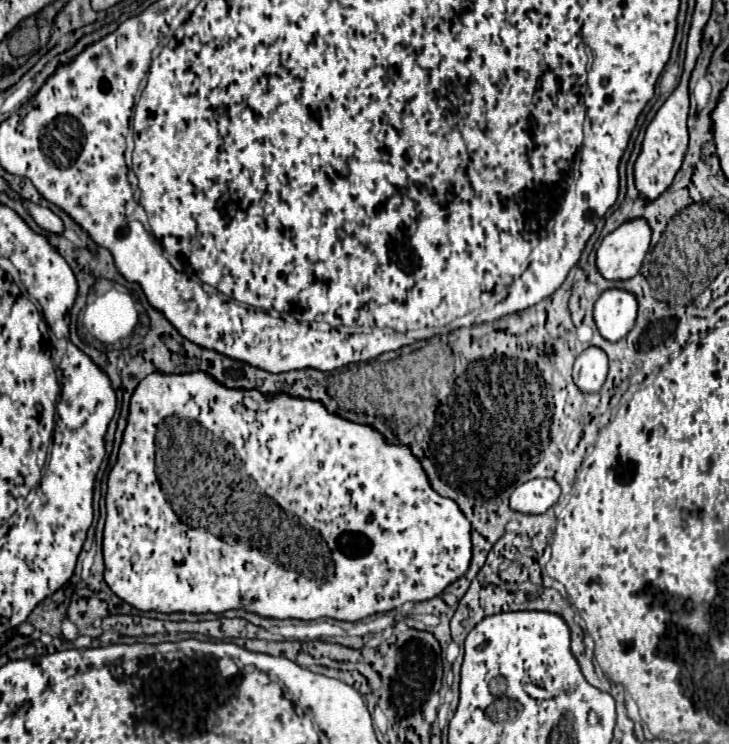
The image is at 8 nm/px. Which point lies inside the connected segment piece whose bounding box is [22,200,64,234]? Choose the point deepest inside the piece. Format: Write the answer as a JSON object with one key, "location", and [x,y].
{"location":[46,219]}

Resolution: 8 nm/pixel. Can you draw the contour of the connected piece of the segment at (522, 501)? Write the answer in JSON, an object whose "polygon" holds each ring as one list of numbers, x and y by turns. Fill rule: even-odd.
{"polygon":[[546,478,546,480,530,480,518,486,510,496,510,508,520,514,544,514,558,502,560,486]]}

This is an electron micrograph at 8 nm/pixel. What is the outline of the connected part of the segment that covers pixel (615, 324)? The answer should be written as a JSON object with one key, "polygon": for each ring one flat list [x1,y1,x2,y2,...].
{"polygon":[[606,290,594,304,594,322,600,336,608,342,618,342,632,330,636,322,638,302,626,290]]}

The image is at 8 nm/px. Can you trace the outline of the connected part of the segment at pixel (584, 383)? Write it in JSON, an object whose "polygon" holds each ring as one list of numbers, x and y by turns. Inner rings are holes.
{"polygon":[[586,348,574,362,572,378,582,394,598,392,608,374,608,356,600,348]]}

